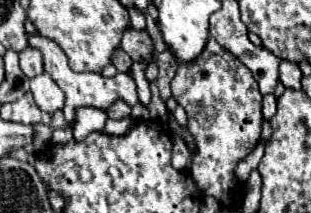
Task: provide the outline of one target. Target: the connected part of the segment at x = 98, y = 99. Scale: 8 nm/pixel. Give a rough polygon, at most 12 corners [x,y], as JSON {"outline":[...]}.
{"outline":[[29,35],[43,69],[65,93],[65,119],[79,107],[109,109],[137,103],[131,75],[75,73],[63,49]]}

